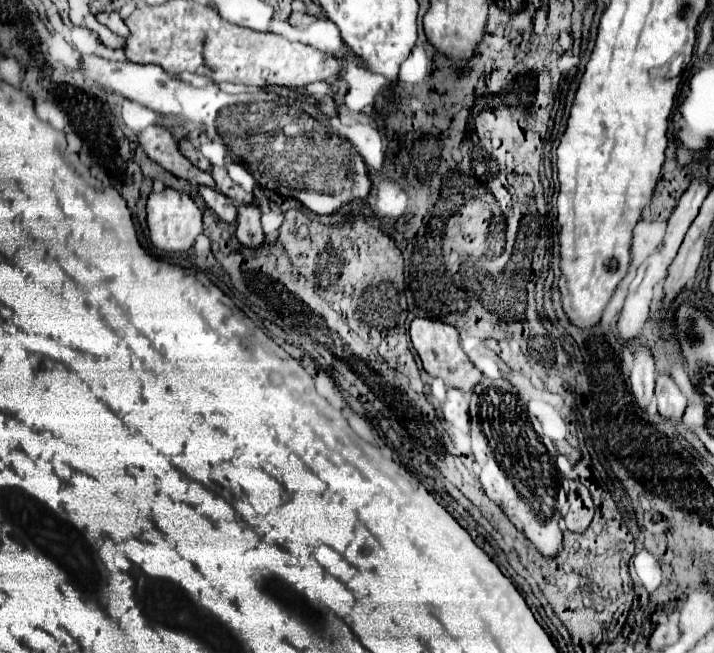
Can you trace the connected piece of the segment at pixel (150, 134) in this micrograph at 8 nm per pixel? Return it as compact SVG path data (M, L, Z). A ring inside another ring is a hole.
M148 126L144 132L140 132L138 138L144 152L154 162L158 162L168 172L172 172L176 178L184 178L184 180L194 178L200 186L216 188L212 174L196 168L186 156L182 156L178 150L178 142L172 138L172 134L164 126Z

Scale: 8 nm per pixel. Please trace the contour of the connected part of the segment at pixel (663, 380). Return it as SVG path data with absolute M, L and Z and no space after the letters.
M668 374L658 376L658 380L656 380L656 398L658 398L658 412L660 412L662 418L680 420L684 416L686 398Z

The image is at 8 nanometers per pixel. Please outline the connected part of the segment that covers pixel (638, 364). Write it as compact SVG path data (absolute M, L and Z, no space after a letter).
M638 346L634 352L634 368L632 368L632 392L640 410L648 410L654 398L654 358L648 348Z

